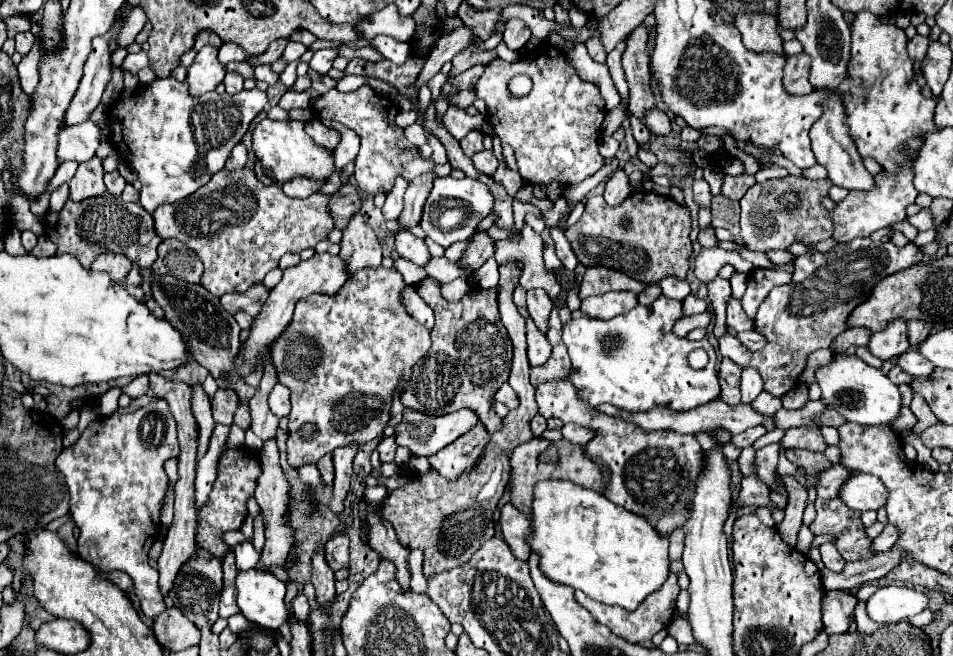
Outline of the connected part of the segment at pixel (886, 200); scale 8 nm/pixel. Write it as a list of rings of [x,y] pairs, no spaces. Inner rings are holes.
[[[904,160],[892,174],[888,172],[878,172],[874,176],[874,188],[870,192],[850,192],[844,200],[836,204],[834,210],[830,210],[830,220],[834,224],[834,236],[838,244],[850,242],[858,236],[870,236],[878,228],[890,226],[894,222],[900,222],[906,218],[906,206],[912,204],[918,196],[914,184],[912,184],[912,168],[908,160]]]

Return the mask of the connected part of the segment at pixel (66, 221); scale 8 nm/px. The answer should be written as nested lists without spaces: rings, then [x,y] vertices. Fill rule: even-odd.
[[[108,192],[78,204],[68,200],[58,214],[48,212],[44,220],[44,232],[58,246],[58,254],[68,252],[76,256],[84,268],[90,268],[92,260],[106,250],[124,254],[126,258],[136,262],[140,268],[150,268],[158,256],[156,248],[162,242],[162,238],[154,230],[152,214],[148,214],[140,204],[126,204],[120,198],[110,196]],[[128,212],[136,218],[136,230],[132,228],[128,230]]]

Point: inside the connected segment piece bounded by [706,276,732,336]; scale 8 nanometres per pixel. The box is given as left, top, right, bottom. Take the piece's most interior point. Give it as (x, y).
(719, 292)

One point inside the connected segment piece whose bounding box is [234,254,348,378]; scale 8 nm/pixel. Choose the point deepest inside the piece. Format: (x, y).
(323, 274)

